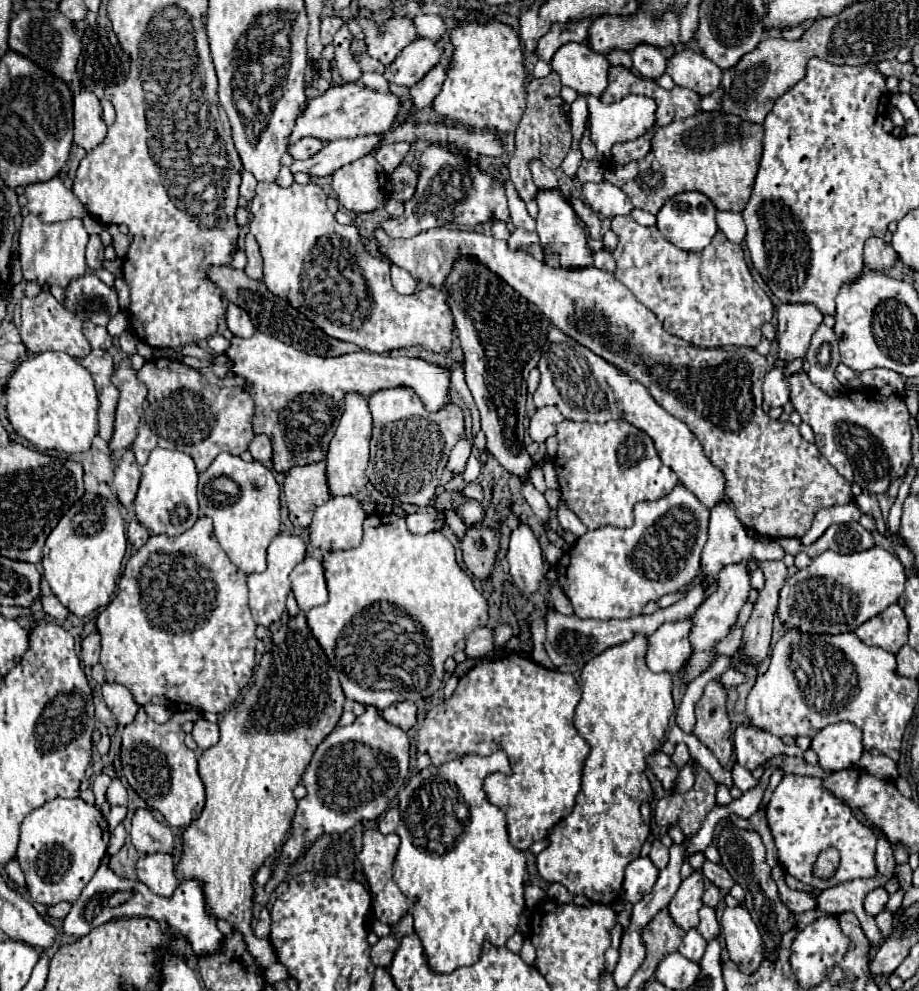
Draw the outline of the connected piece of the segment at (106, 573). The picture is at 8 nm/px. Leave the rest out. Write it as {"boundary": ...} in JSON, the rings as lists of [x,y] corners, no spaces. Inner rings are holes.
{"boundary":[[[86,493],[66,511],[46,539],[42,557],[44,579],[70,613],[78,617],[90,615],[110,601],[120,575],[124,551],[126,529],[118,503]]]}

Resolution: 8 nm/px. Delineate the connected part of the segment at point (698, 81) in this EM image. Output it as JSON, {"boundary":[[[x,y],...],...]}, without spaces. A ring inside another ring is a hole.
{"boundary":[[[682,49],[668,59],[666,73],[674,79],[676,85],[694,89],[700,95],[710,95],[718,89],[722,79],[722,69],[712,63],[702,53],[692,49]]]}

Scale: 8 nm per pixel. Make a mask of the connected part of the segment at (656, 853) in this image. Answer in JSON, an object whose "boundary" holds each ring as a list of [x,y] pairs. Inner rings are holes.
{"boundary":[[[656,839],[656,841],[652,841],[650,861],[652,861],[658,869],[664,869],[664,867],[668,865],[668,847],[664,847],[658,839]]]}

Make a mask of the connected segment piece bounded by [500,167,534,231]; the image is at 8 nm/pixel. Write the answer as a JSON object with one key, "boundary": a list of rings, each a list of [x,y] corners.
{"boundary":[[[502,167],[500,173],[504,175],[504,185],[506,185],[506,197],[508,197],[508,207],[510,207],[510,217],[514,227],[522,227],[526,231],[534,231],[534,219],[528,215],[524,201],[520,199],[520,195],[516,193],[510,177],[508,177],[508,169]]]}

